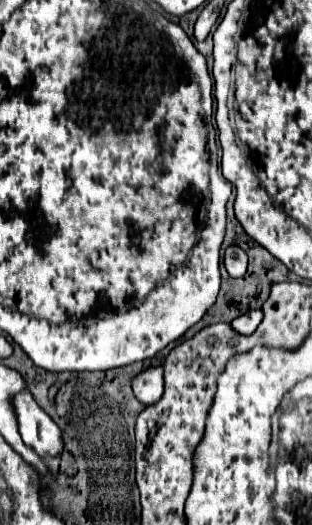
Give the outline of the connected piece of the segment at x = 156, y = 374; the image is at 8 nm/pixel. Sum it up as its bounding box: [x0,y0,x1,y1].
[132,366,164,406]

